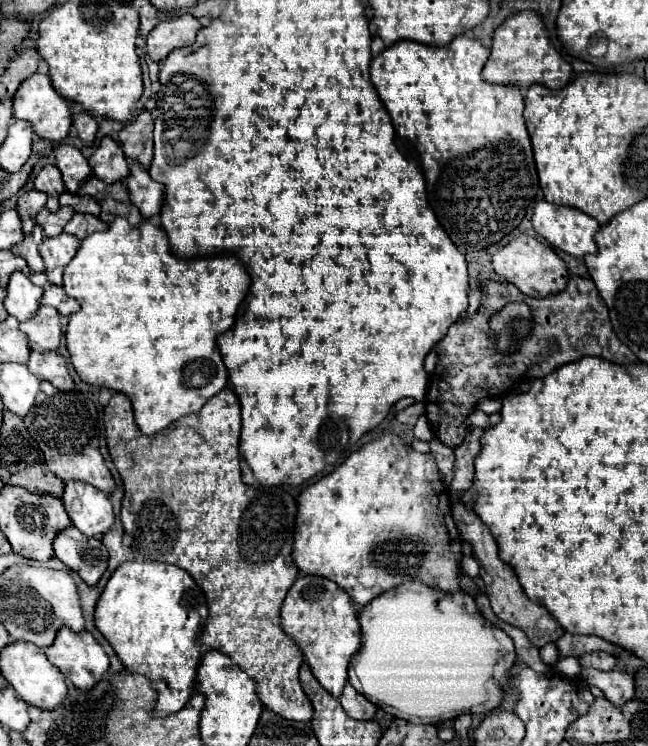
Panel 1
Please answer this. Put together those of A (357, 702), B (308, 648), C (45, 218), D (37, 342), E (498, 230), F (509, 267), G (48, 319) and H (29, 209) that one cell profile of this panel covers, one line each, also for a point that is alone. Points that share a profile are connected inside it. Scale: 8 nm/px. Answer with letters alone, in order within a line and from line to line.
A
B
C
D G
E
F
H

